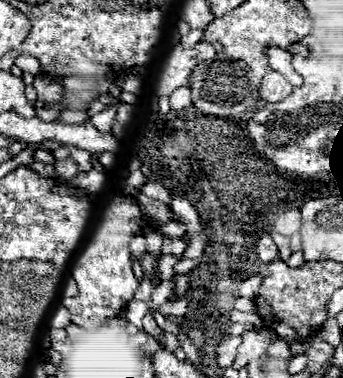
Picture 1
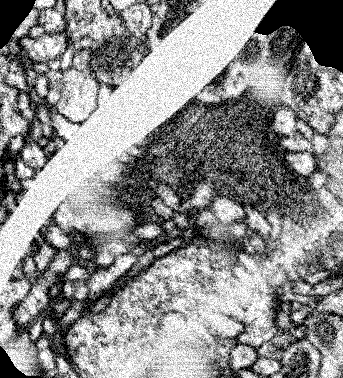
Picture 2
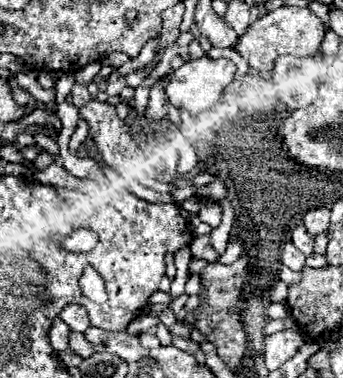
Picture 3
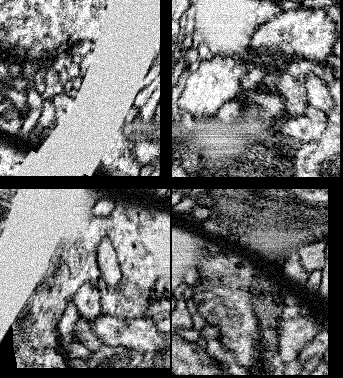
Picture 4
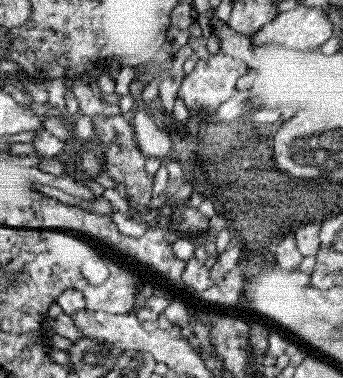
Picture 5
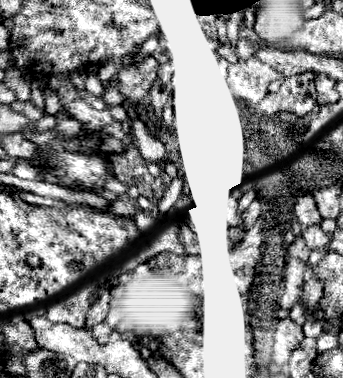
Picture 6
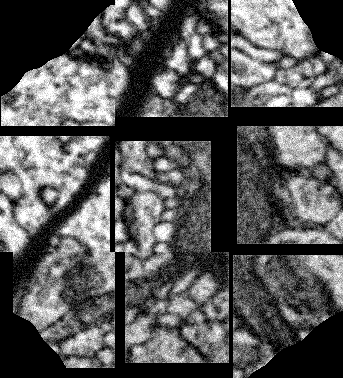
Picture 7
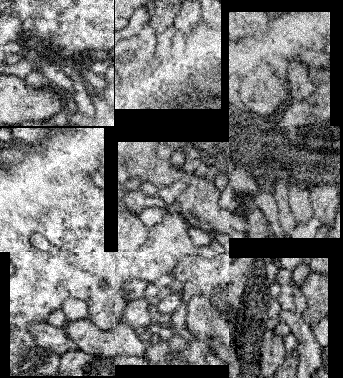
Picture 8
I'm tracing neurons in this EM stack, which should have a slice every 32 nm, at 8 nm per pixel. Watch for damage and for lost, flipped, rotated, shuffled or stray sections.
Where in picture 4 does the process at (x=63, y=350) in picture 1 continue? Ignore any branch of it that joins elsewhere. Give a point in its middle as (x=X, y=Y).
(x=83, y=333)

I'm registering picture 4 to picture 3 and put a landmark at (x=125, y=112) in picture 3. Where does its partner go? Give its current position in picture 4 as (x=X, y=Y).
(x=129, y=132)

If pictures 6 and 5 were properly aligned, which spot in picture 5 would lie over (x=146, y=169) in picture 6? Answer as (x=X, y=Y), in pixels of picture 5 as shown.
(x=141, y=164)

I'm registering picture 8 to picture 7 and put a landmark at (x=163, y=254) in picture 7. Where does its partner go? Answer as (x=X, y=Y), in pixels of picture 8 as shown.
(x=248, y=224)

